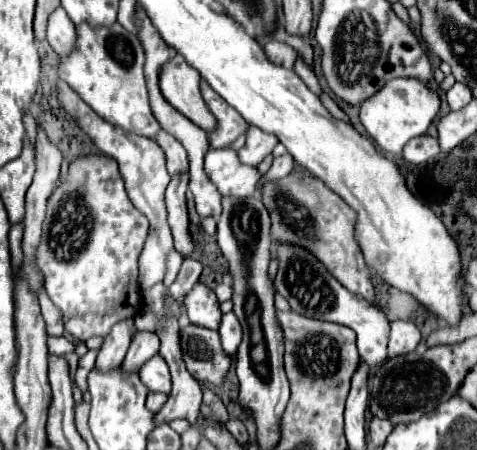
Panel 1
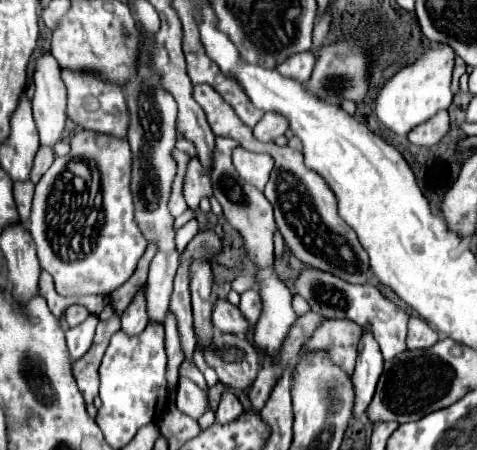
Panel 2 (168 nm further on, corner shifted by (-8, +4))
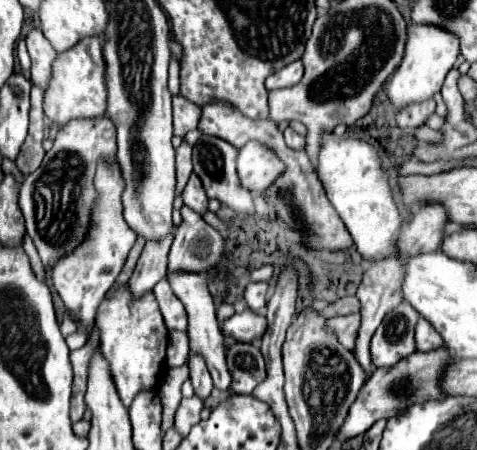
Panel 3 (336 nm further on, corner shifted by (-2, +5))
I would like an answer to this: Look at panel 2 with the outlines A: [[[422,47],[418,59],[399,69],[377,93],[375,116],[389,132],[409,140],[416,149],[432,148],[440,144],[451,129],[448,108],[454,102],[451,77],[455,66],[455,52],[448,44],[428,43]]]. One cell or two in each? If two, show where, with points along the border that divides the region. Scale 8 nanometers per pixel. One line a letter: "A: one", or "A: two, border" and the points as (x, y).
A: two, border (447, 110), (441, 109), (430, 118), (415, 126), (405, 136), (406, 138)

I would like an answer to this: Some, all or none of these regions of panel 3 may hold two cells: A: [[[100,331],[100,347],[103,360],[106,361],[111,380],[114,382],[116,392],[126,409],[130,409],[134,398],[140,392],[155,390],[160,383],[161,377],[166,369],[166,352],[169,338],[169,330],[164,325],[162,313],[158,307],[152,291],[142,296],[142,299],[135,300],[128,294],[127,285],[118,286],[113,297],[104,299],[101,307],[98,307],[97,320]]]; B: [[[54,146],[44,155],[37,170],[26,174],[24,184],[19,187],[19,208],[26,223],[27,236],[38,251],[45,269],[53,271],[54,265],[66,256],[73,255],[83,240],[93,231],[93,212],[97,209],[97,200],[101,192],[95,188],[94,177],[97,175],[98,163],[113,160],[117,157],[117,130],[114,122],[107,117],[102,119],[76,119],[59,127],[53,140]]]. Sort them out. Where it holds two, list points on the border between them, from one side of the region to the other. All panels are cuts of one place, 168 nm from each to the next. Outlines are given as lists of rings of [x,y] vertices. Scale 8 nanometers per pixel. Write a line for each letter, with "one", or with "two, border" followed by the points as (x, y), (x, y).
A: one
B: one

